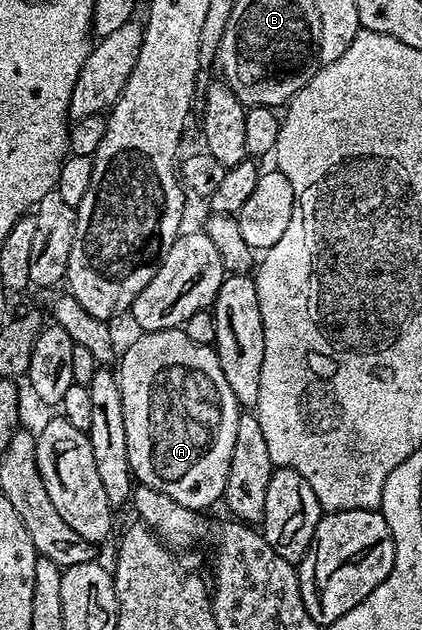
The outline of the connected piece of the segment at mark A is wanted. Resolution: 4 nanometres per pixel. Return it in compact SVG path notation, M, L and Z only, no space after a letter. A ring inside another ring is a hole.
M184 330L151 331L138 334L138 339L130 345L120 356L121 371L119 370L119 382L121 396L123 397L123 429L127 433L127 457L129 458L129 470L132 471L134 480L141 487L159 489L159 493L167 493L167 497L174 499L179 505L183 505L192 511L204 512L213 502L220 500L225 494L227 485L227 469L231 469L231 449L235 449L235 425L239 414L239 404L235 393L231 393L231 385L227 385L227 377L223 377L223 369L219 369L219 357L212 346L204 347L191 337L185 335Z

